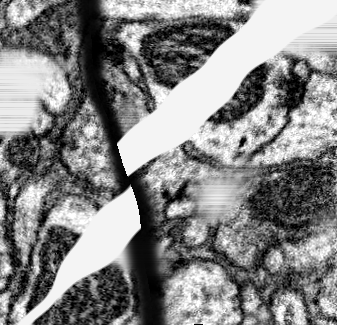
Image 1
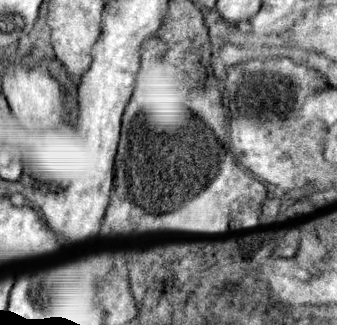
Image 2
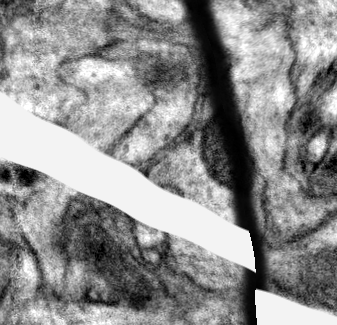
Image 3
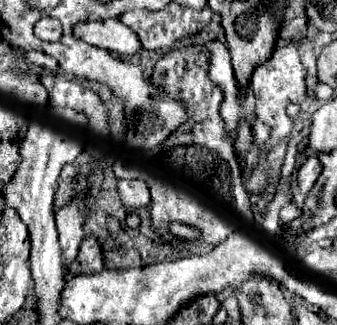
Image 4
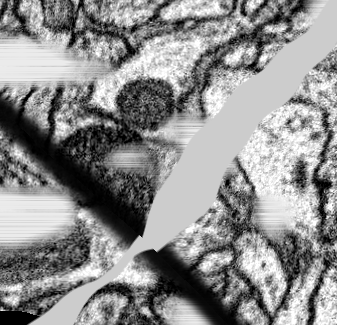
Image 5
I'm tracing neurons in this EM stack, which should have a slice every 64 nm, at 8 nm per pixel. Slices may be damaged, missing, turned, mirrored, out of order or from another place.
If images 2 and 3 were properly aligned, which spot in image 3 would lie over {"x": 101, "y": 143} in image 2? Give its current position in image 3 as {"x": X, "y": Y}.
{"x": 263, "y": 148}

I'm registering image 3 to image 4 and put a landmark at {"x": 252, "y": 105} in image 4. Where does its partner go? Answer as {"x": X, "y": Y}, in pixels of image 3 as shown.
{"x": 276, "y": 64}

